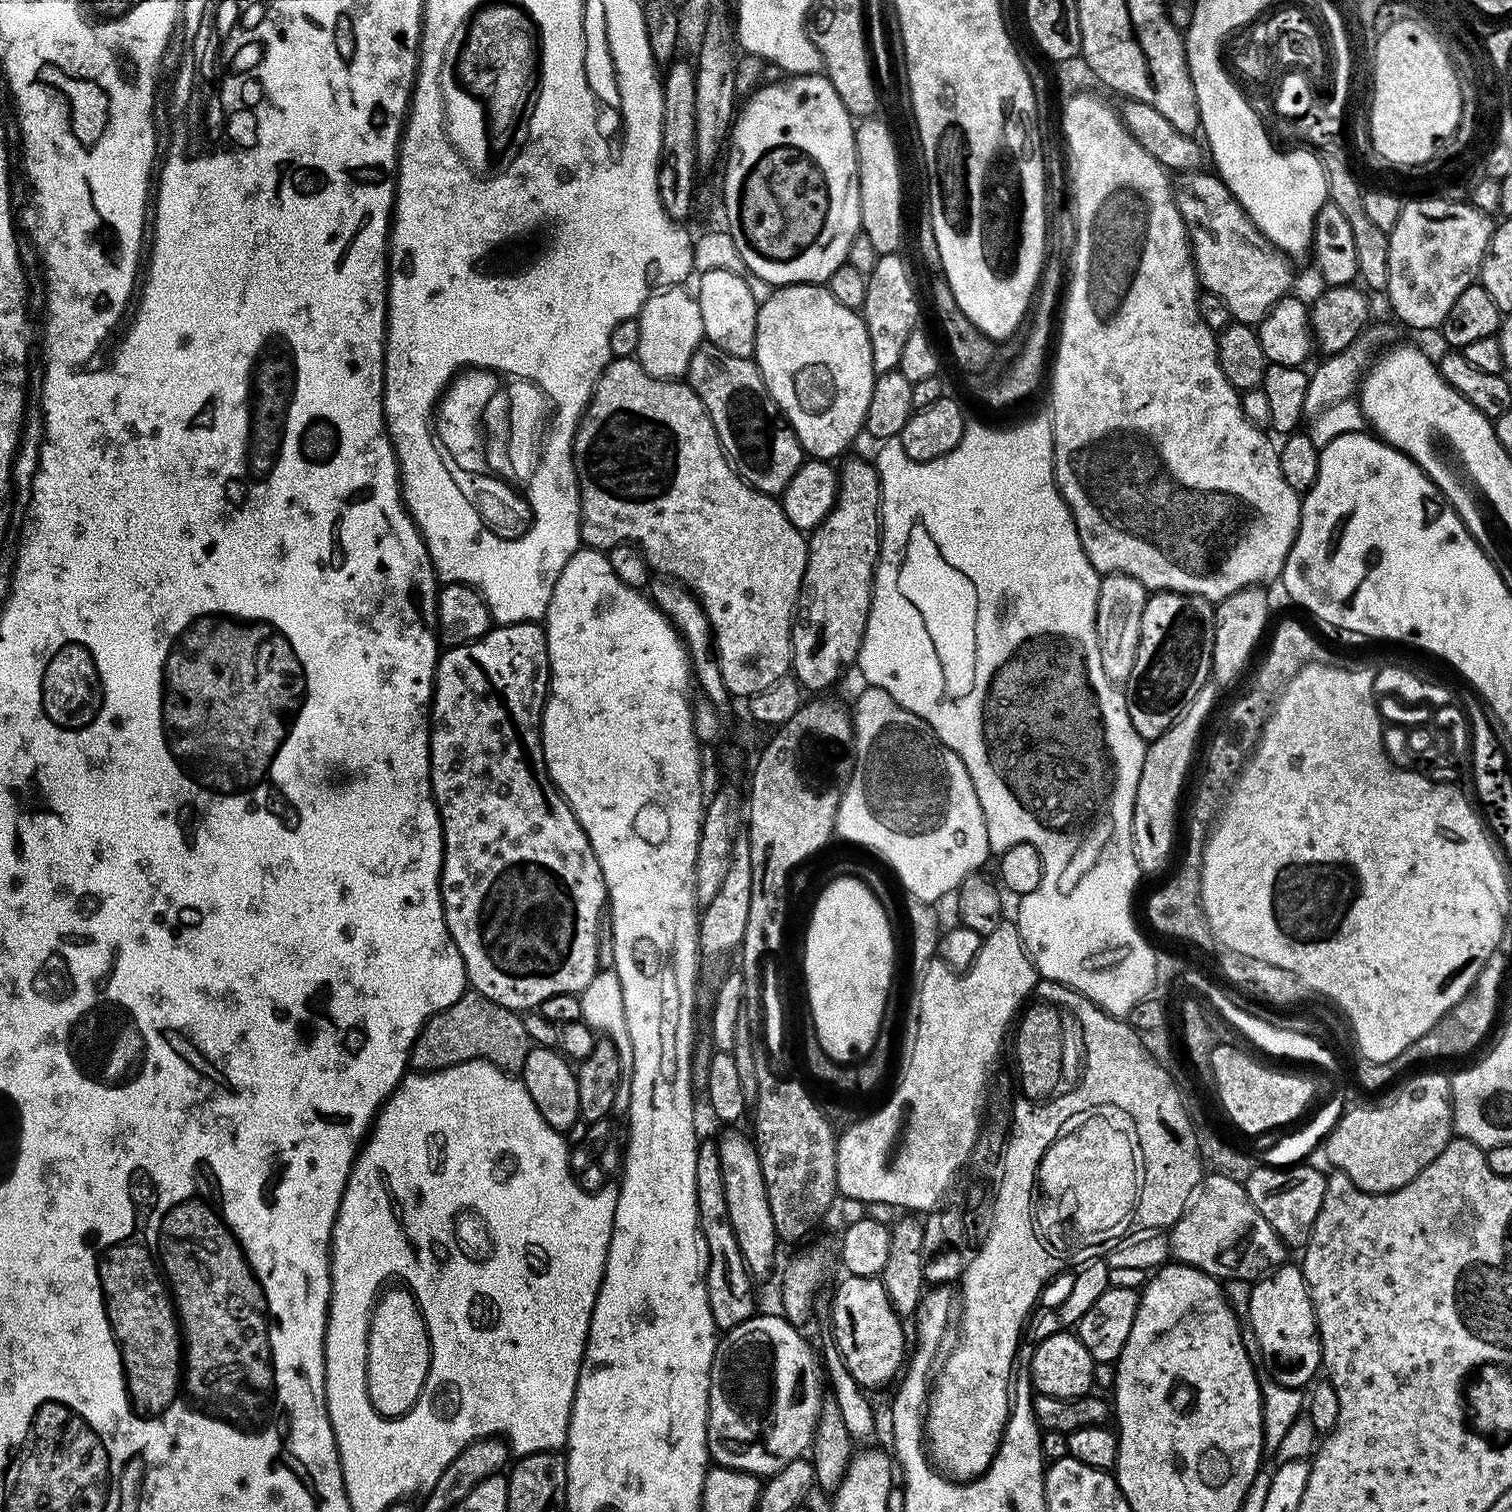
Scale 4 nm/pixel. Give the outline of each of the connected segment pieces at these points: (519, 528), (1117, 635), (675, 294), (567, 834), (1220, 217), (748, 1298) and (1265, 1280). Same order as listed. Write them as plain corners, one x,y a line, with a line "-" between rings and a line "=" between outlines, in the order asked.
444,444
440,454
440,468
448,472
448,480
456,484
456,492
471,508
473,515
476,515
480,528
484,533
492,536
493,539
501,539
502,542
519,543
520,540
528,540
532,532
536,532
536,504
532,504
532,480
538,476
538,458
534,458
534,466
528,476
516,478
508,476
502,470
490,466
490,468
478,468
478,470
466,470
462,468
448,446
=
1121,572
1105,575
1100,580
1100,589
1096,599
1096,637
1098,638
1098,658
1102,662
1102,670
1113,684
1123,685
1130,678
1130,670
1134,670
1134,658
1138,654
1140,631
1144,621
1144,603
1149,593
1144,585
=
668,286
653,291
640,310
640,337
636,356
640,365
660,380
674,380
683,377
690,366
694,350
705,339
702,326
700,303
691,291
683,292
680,286
=
529,622
526,624
506,624
503,626
493,626
484,636
479,636
477,640
470,640
467,644
453,644
445,647
439,653
436,661
436,678
432,686
432,703
430,705
430,731
428,734
428,749
430,750
430,778
432,779
432,797
436,800
436,808
440,812
440,825
444,831
444,861
440,871
440,897
444,907
444,921
448,927
448,933
452,935
454,946
458,946
458,954
462,954
464,963
464,973
468,975
468,984
481,996
490,998
490,1002
498,1002
498,1006
508,1008
517,1014
523,1014
529,1010
539,1009
540,1004
546,1002
548,998
564,993
580,994
594,978
600,963
600,915
605,915
606,905
608,904
608,887
602,878
602,866
598,866
598,858
590,846
590,838
582,830
578,818
572,813
570,807
560,791
556,789
556,784
550,778
548,767
544,761
544,747
540,741
540,721
544,718
544,702
548,698
548,682
550,673
548,671
548,640
544,636
544,629
539,623
=
1204,171
1183,173
1174,184
1176,205
1184,221
1191,221
1192,199
1200,200
1204,208
1204,226
1193,225
1188,229
1196,275
1207,291
1226,302
1228,315
1235,323
1259,325
1260,319
1293,291
1289,257
1258,231
1219,177
=
701,1143
696,1149
696,1205
700,1215
700,1231
708,1247
708,1305
717,1329
727,1330
746,1322
754,1314
752,1308
752,1283
754,1277
749,1272
738,1250
738,1238
734,1238
734,1226
730,1226
730,1214
726,1214
726,1194
722,1182
720,1150
715,1143
=
1292,1262
1285,1263
1275,1271
1269,1272
1252,1284
1249,1302
1250,1325
1254,1326
1255,1337
1262,1346
1262,1355
1269,1374
1284,1387
1303,1389
1317,1379
1316,1371
1322,1368
1320,1359
1320,1333
1316,1331
1316,1315
1308,1297
1308,1287
1304,1281
1304,1274

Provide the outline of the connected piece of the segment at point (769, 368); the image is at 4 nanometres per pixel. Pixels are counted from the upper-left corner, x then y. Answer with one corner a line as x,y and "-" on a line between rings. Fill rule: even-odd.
786,284
777,287
768,297
763,297
762,303
756,310
756,351
754,359
762,378
768,387
768,393
774,398
774,402
780,408
780,412
786,419
788,425
796,432
798,442
803,446
809,457
817,460
835,461
835,456
843,457
848,447
856,440
856,435
864,432
864,419
866,410
870,410
870,394
874,394
874,382
878,373
874,370
872,351
870,350
870,334
864,325
864,317
857,309
842,306
834,294
828,292
827,287
818,284

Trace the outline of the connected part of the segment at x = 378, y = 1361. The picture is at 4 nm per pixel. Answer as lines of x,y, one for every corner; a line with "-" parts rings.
397,1276
376,1284
373,1303
372,1315
363,1326
364,1400
370,1398
374,1410
386,1416
404,1416
414,1410
432,1375
435,1347
429,1334
433,1323
416,1287
407,1285

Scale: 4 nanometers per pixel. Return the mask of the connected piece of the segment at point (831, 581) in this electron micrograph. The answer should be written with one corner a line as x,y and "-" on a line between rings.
848,460
843,461
844,469
839,469
840,489
836,495
836,504
830,510
830,514
822,521
820,525
813,528
808,541
808,561
806,562
806,570
804,577
800,583
800,596
796,599
796,610
792,618
792,666
791,675
800,685
801,689
812,691
812,694
820,694
823,688
828,688
844,671
850,669
856,663
856,657
860,654
860,637
864,633
864,627
868,621
868,607
872,605
872,581
876,571
876,561
880,555
880,473
877,472
875,463
864,460

